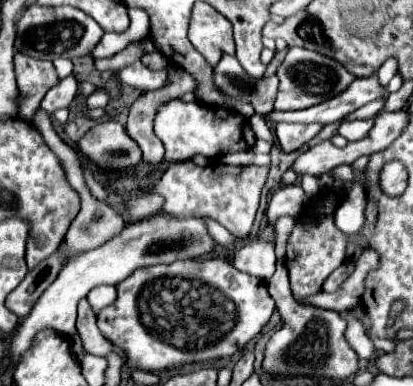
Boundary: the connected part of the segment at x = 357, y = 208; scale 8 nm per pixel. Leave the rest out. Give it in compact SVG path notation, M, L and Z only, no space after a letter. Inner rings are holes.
M354 182L351 193L335 209L333 221L343 233L359 235L363 229L363 223L365 223L363 209L365 209L365 191Z

